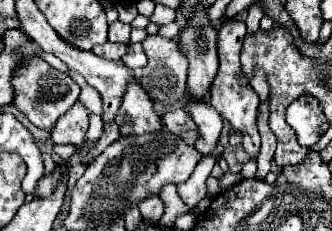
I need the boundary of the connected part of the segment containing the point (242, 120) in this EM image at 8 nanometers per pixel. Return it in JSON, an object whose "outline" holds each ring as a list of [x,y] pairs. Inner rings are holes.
{"outline":[[[227,20],[221,24],[219,34],[217,34],[217,54],[219,54],[219,70],[211,82],[211,92],[209,92],[209,104],[239,132],[243,132],[243,148],[255,156],[259,152],[259,132],[257,132],[257,106],[259,106],[259,96],[255,90],[249,86],[249,80],[241,68],[239,54],[241,46],[245,40],[245,24],[237,20]]]}

